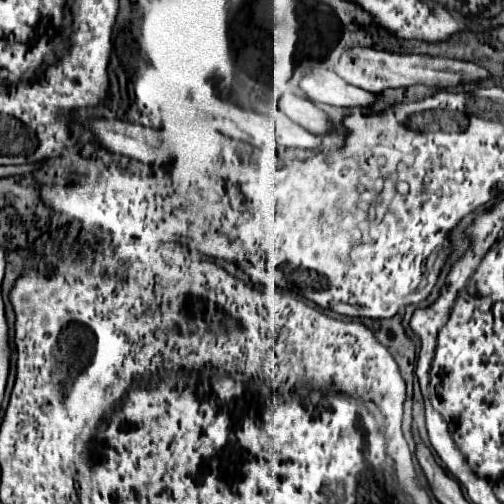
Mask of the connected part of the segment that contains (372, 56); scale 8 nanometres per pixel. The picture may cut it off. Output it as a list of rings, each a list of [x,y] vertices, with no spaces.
[[[351,48],[339,58],[335,72],[349,84],[359,86],[369,92],[381,92],[385,88],[401,88],[411,84],[427,84],[427,86],[457,86],[459,82],[473,82],[487,78],[489,72],[473,62],[443,58],[443,56],[429,56],[429,54],[391,54],[373,48]]]

